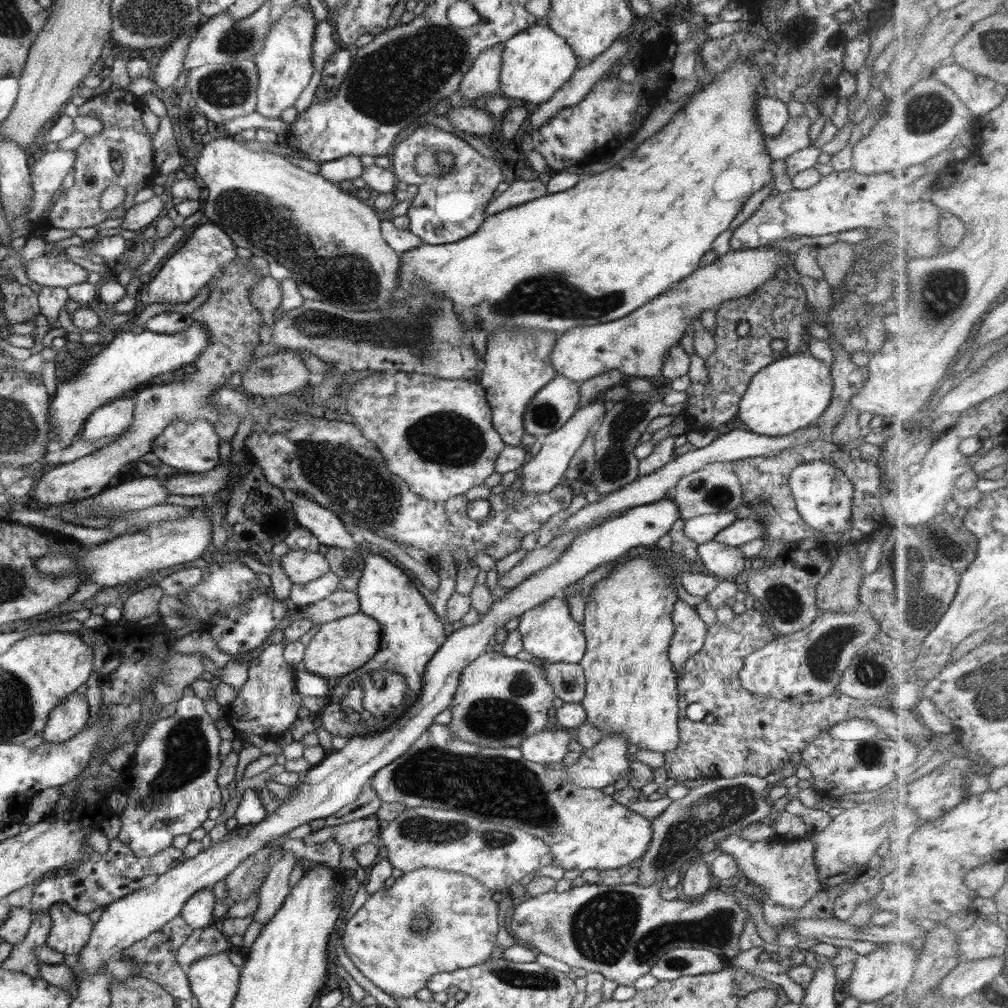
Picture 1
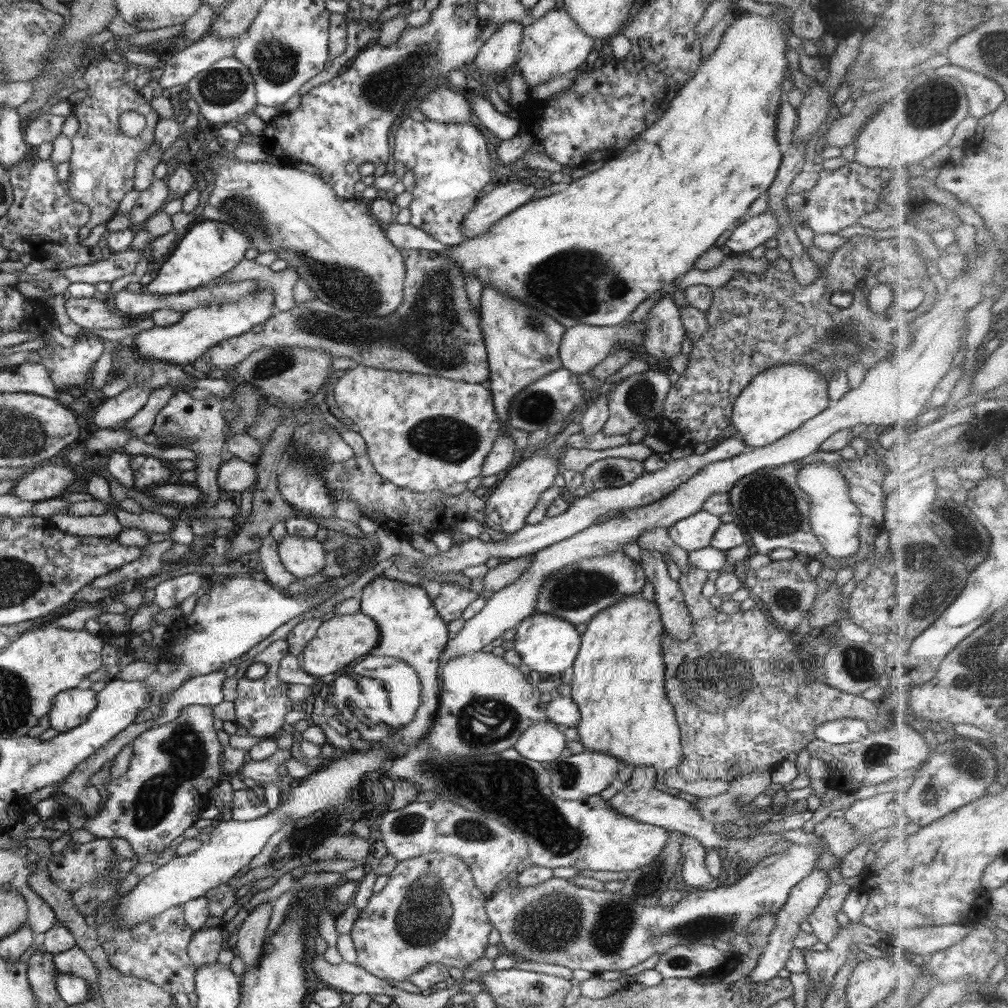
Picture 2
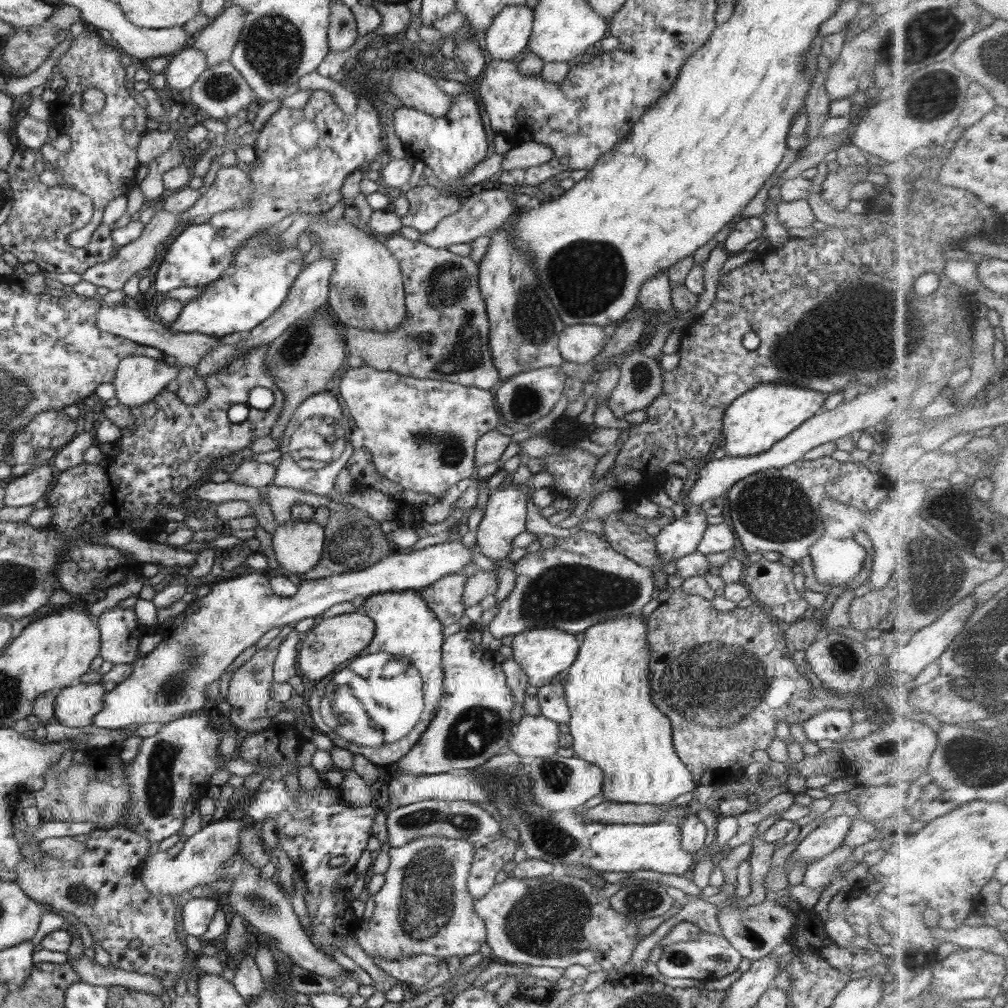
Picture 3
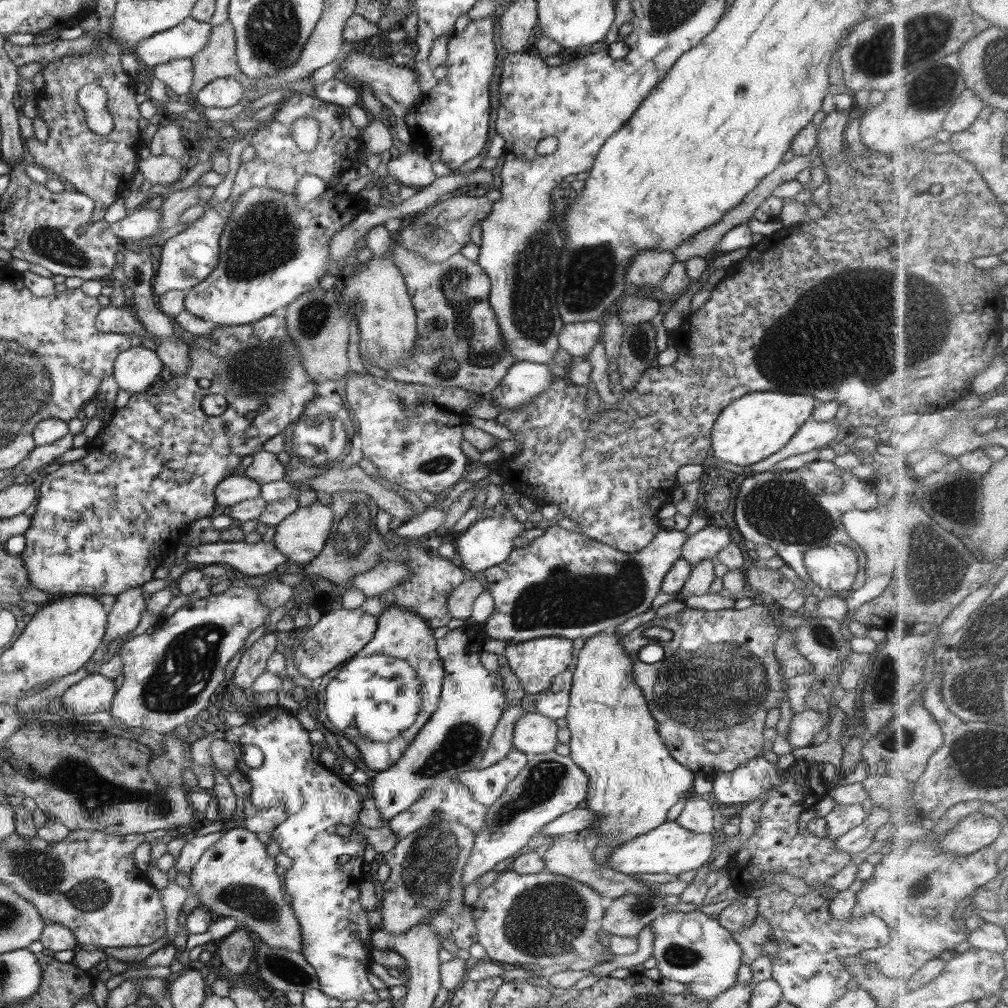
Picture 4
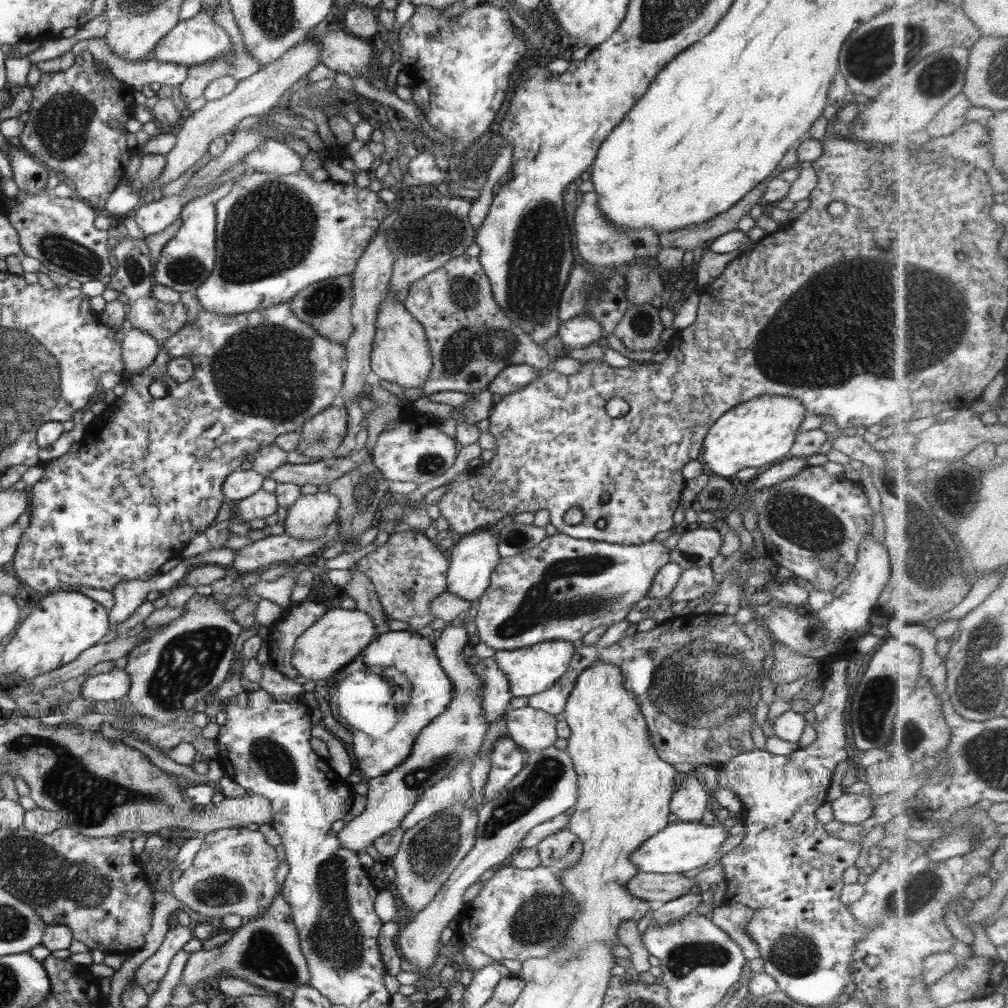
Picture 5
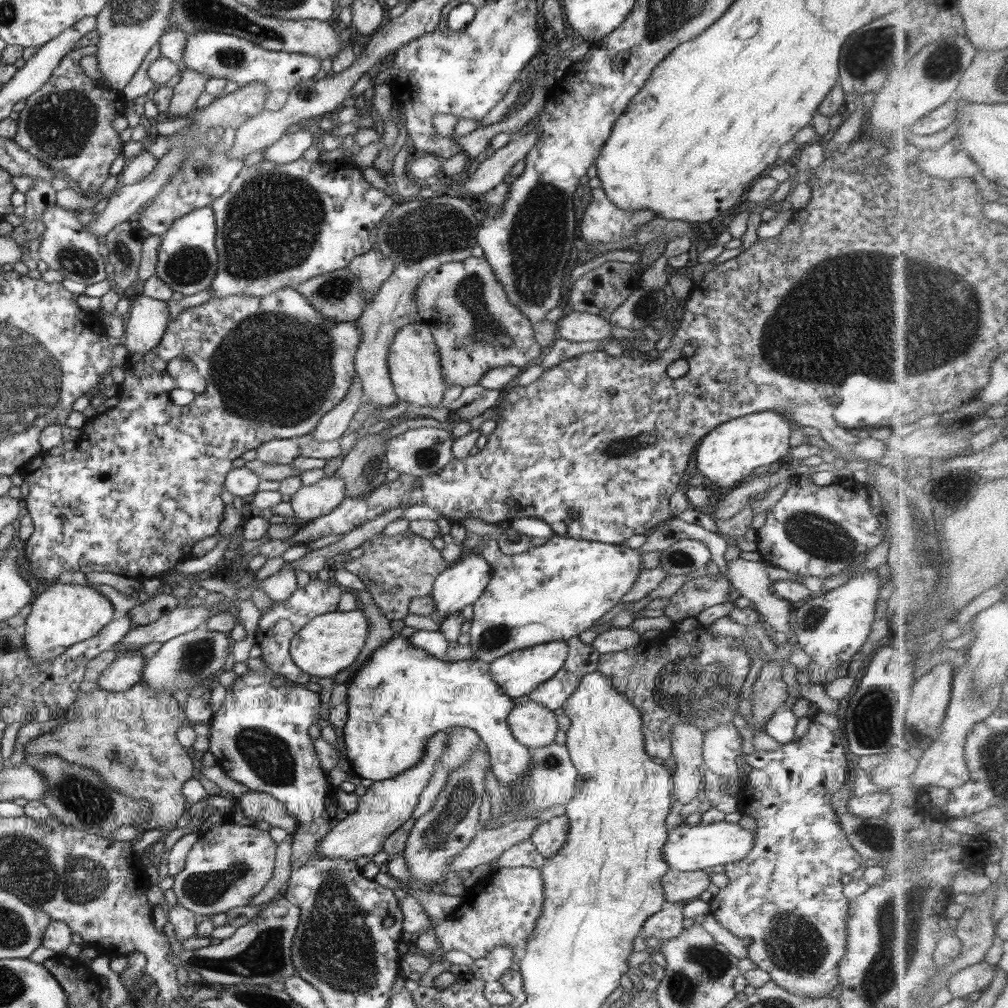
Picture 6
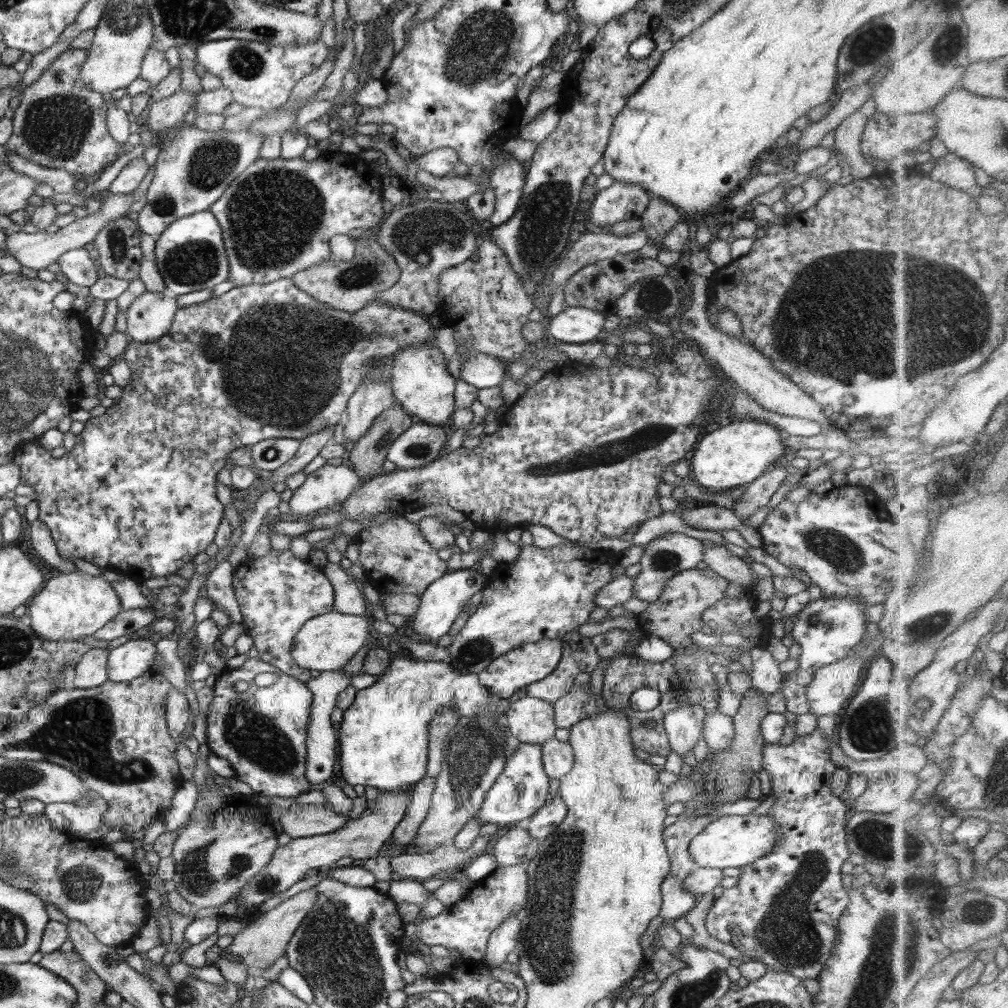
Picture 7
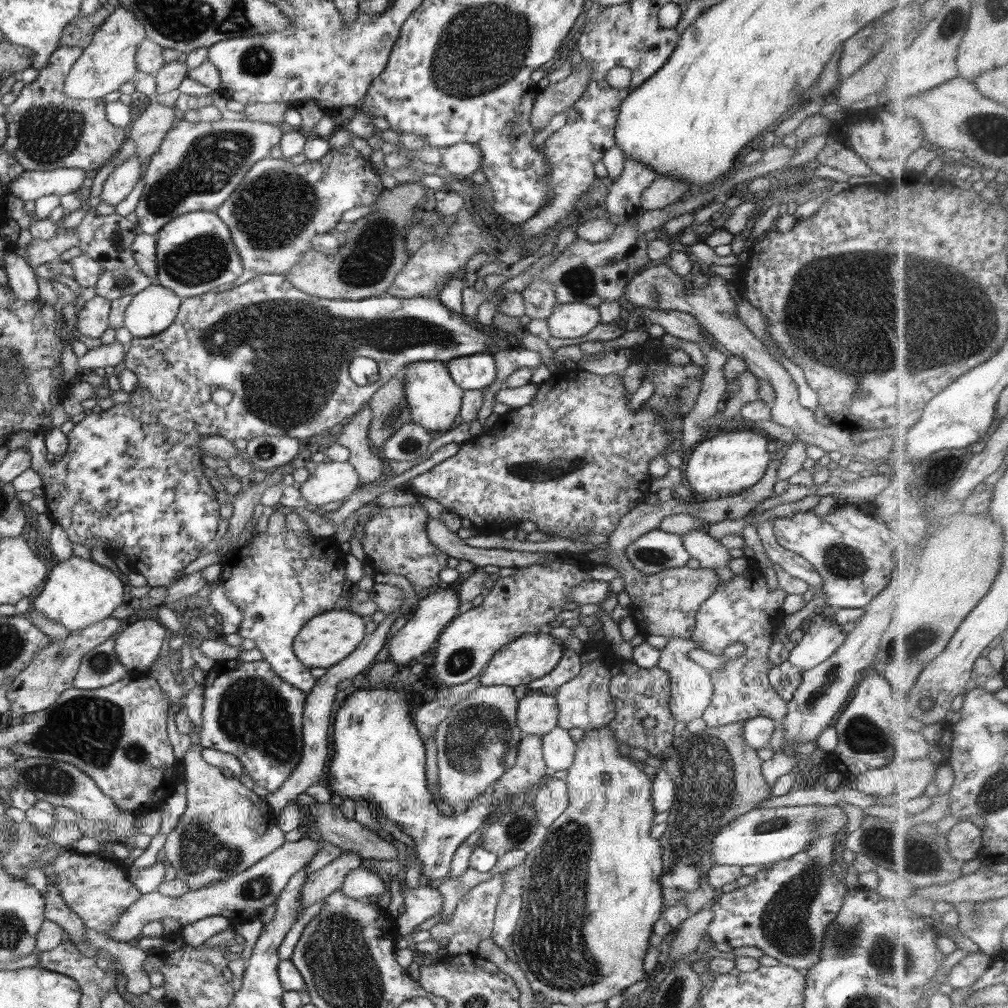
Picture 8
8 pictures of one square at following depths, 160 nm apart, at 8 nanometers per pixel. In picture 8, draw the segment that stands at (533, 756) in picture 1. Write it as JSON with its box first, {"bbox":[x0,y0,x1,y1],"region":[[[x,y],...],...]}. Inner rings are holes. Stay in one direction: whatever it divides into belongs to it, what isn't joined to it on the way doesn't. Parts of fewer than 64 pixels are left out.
{"bbox":[516,691,559,736],"region":[[[529,691],[517,704],[516,726],[526,736],[544,736],[557,727],[559,715],[554,695]]]}

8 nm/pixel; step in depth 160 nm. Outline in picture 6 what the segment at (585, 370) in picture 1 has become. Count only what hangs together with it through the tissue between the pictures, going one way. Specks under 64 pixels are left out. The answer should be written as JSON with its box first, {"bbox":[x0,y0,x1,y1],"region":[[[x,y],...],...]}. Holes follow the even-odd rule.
{"bbox":[556,310,612,342],"region":[[[568,310],[556,324],[559,338],[569,342],[594,342],[611,337],[612,325],[596,314]]]}

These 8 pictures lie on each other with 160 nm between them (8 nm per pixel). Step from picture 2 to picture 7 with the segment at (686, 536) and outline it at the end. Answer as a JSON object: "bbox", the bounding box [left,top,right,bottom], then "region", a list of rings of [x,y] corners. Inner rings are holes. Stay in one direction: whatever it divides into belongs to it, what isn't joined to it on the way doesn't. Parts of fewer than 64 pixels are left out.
{"bbox":[444,541,625,673],"region":[[[573,541],[545,549],[534,544],[520,543],[517,560],[511,563],[498,562],[496,572],[488,576],[476,612],[469,616],[460,633],[453,638],[453,643],[447,647],[449,655],[444,662],[463,673],[479,673],[495,658],[517,646],[542,639],[563,640],[571,637],[582,624],[588,622],[590,612],[597,606],[595,596],[600,590],[604,589],[608,582],[612,582],[615,576],[624,574],[625,568],[620,565],[620,557],[621,554],[616,552],[588,548]]]}

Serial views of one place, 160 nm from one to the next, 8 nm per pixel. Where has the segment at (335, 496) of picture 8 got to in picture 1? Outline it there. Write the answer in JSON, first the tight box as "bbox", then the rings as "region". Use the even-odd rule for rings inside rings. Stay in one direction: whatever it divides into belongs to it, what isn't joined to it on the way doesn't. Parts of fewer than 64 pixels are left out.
{"bbox":[278,550,330,585],"region":[[[289,550],[278,559],[290,581],[296,585],[313,582],[330,570],[324,555],[309,550]]]}

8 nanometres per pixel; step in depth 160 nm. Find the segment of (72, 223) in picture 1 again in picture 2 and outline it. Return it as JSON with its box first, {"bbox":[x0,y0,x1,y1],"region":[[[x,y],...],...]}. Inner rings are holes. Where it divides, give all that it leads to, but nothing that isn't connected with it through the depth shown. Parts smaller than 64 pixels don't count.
{"bbox":[66,56,160,239],"region":[[[87,56],[82,77],[88,84],[90,97],[78,104],[72,103],[72,115],[78,119],[80,128],[71,138],[71,173],[66,184],[71,198],[84,203],[91,210],[89,221],[79,230],[80,239],[86,238],[98,224],[112,220],[122,198],[135,189],[134,177],[139,156],[155,144],[155,128],[160,117],[142,93],[126,85],[124,72],[130,65],[126,58],[114,63],[110,59],[94,60]],[[124,112],[136,112],[144,116],[147,125],[142,134],[133,137],[122,132],[118,120]]]}

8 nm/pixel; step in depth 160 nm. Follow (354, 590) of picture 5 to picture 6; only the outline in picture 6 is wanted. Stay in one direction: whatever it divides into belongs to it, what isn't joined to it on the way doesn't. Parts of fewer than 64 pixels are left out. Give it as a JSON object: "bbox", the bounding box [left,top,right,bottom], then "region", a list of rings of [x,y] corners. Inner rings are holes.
{"bbox":[342,591,397,680],"region":[[[367,591],[357,592],[359,608],[368,619],[369,631],[365,640],[365,645],[360,651],[354,664],[351,664],[343,673],[342,679],[350,680],[360,670],[360,667],[368,660],[373,650],[387,643],[397,633],[390,627],[391,620],[388,620],[383,614],[382,609],[374,602],[372,595]]]}

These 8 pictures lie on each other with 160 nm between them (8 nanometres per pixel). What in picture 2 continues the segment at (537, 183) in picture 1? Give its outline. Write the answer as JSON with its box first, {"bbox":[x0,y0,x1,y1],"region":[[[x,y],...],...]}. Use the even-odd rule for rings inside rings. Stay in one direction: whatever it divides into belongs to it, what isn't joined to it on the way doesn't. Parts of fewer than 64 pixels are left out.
{"bbox":[463,181,537,239],"region":[[[520,181],[498,185],[490,193],[483,193],[463,220],[463,233],[466,239],[484,234],[504,215],[535,198],[537,188]]]}

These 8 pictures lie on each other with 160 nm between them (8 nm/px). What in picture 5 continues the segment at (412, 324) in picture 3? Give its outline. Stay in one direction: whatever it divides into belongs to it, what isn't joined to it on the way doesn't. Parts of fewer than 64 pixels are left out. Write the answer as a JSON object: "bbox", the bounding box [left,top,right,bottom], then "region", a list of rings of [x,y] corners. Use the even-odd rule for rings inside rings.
{"bbox":[403,253,554,396],"region":[[[464,253],[462,256],[451,258],[438,270],[425,274],[409,286],[403,304],[412,317],[423,326],[428,347],[432,351],[432,370],[422,388],[426,396],[436,392],[486,391],[488,385],[501,371],[513,365],[528,365],[541,372],[552,369],[554,360],[543,350],[543,347],[534,343],[534,337],[524,333],[520,326],[514,325],[502,308],[496,305],[491,291],[491,282],[478,257]]]}

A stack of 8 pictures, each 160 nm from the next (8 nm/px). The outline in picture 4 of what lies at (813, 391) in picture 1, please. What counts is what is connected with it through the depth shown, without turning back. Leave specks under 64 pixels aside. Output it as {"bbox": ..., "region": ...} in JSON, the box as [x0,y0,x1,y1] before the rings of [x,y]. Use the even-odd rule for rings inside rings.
{"bbox":[711,391,821,466],"region":[[[775,391],[768,392],[752,392],[731,402],[719,414],[719,417],[714,423],[711,438],[712,452],[716,460],[726,463],[742,466],[754,466],[756,462],[761,462],[770,458],[772,454],[780,452],[788,442],[791,442],[792,437],[796,431],[813,416],[814,409],[820,405],[821,402],[816,400],[816,397],[808,394],[784,394]]]}

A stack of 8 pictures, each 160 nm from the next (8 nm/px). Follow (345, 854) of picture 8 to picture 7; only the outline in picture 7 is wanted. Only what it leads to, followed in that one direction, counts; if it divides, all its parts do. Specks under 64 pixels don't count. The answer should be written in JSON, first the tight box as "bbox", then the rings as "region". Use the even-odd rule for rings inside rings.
{"bbox":[211,887,317,983],"region":[[[310,887],[306,891],[297,893],[296,895],[286,899],[275,908],[261,913],[260,918],[249,921],[239,934],[236,934],[234,941],[228,947],[227,952],[233,958],[220,955],[215,962],[211,964],[220,969],[222,976],[227,982],[244,983],[249,973],[263,972],[265,968],[272,966],[278,958],[284,956],[288,942],[292,939],[294,932],[298,930],[300,924],[304,922],[312,905],[316,902],[317,890]]]}

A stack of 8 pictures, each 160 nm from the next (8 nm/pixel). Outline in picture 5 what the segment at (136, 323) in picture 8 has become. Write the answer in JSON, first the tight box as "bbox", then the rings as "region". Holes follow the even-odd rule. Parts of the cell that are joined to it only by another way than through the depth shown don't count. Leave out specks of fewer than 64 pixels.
{"bbox":[121,328,160,379],"region":[[[129,328],[121,342],[124,361],[123,379],[134,375],[142,375],[150,364],[155,361],[160,345],[148,333],[142,333],[136,328]]]}

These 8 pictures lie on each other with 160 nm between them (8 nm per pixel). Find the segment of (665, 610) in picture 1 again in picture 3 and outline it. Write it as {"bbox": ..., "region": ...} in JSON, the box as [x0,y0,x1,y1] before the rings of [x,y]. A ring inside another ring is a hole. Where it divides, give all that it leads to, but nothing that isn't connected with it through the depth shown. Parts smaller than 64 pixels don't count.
{"bbox":[564,615,697,805],"region":[[[624,615],[616,618],[611,618],[595,625],[589,626],[584,631],[584,641],[579,646],[579,651],[576,660],[568,668],[568,676],[566,678],[564,688],[565,697],[570,707],[571,719],[568,722],[570,726],[570,734],[573,736],[574,754],[578,758],[583,758],[586,762],[591,762],[599,766],[603,770],[602,794],[604,801],[612,800],[612,802],[620,802],[620,804],[652,804],[664,805],[674,802],[680,795],[687,792],[695,793],[697,785],[690,769],[680,760],[673,747],[672,740],[672,725],[670,719],[656,706],[656,703],[651,697],[650,686],[650,665],[652,663],[650,649],[647,639],[648,623],[647,618],[642,615]]]}

